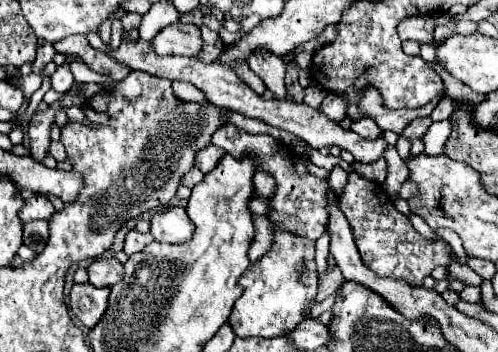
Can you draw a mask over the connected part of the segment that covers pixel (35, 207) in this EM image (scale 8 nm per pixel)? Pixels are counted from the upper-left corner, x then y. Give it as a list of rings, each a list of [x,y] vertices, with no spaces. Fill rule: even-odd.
[[[33,195],[29,199],[25,199],[21,211],[19,211],[19,219],[23,223],[33,221],[33,219],[51,219],[51,215],[55,213],[53,203],[45,197],[45,195]]]

